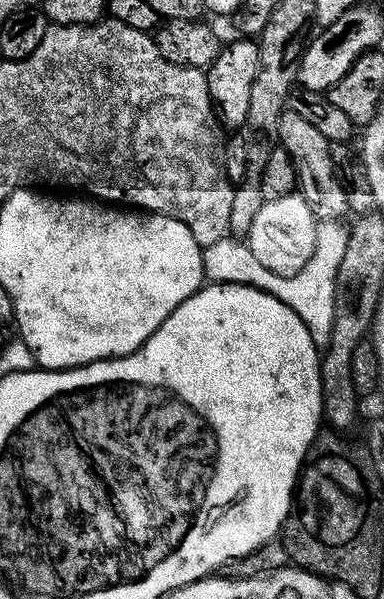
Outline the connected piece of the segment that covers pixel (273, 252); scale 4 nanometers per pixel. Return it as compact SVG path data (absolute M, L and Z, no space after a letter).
M296 191L281 199L264 201L261 211L253 218L253 227L249 227L245 243L253 251L253 259L261 263L273 275L292 277L309 263L315 246L315 212L305 203L303 194Z

